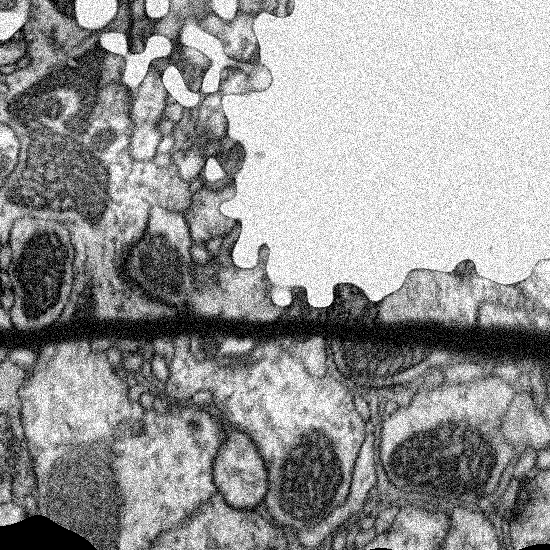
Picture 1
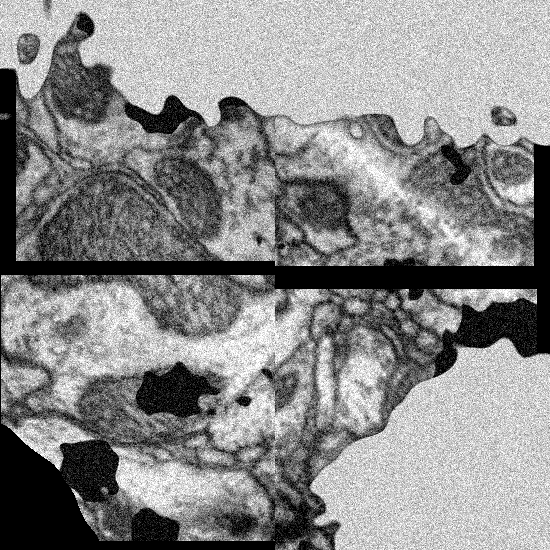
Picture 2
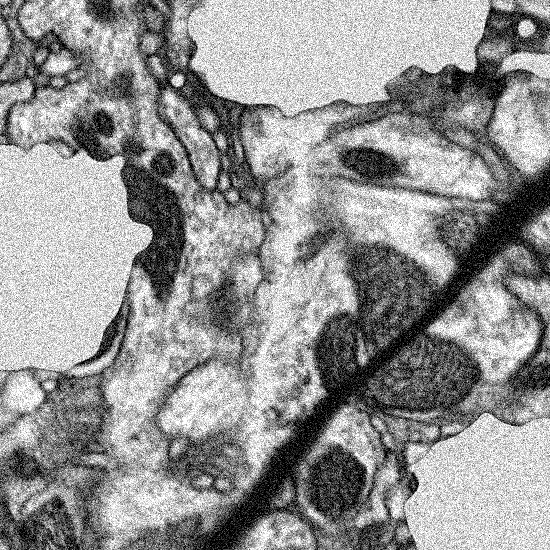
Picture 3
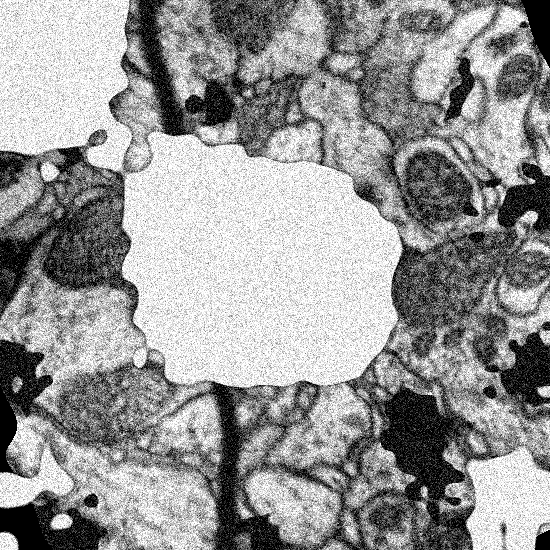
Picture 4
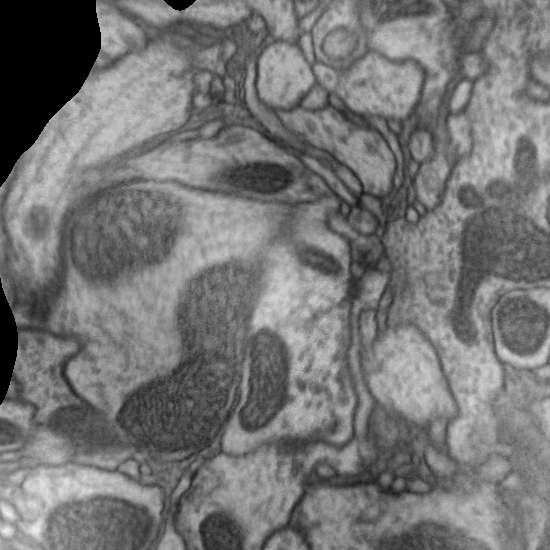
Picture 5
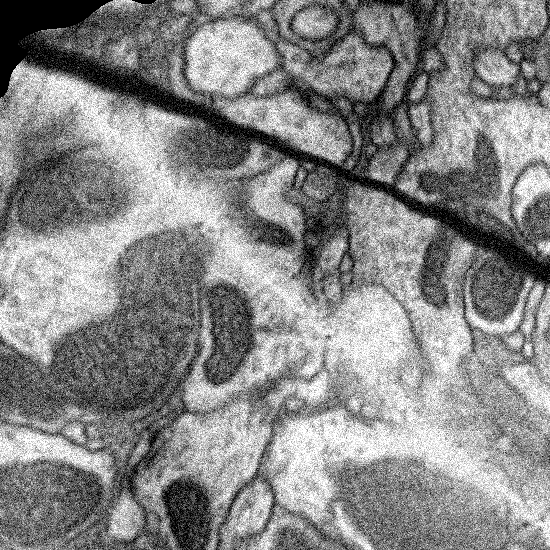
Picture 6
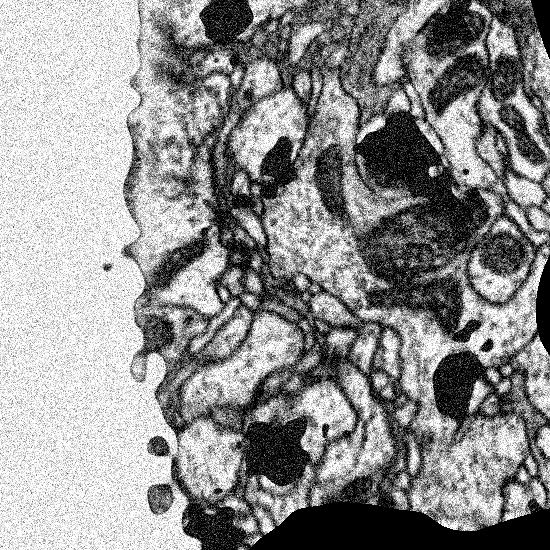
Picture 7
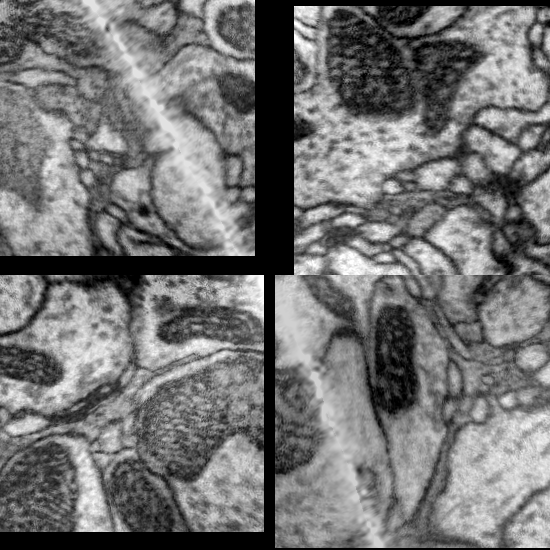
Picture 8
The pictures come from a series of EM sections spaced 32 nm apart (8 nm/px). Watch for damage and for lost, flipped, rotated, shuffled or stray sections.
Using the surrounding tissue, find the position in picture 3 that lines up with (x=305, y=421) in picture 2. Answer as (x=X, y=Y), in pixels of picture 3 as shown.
(x=365, y=122)

